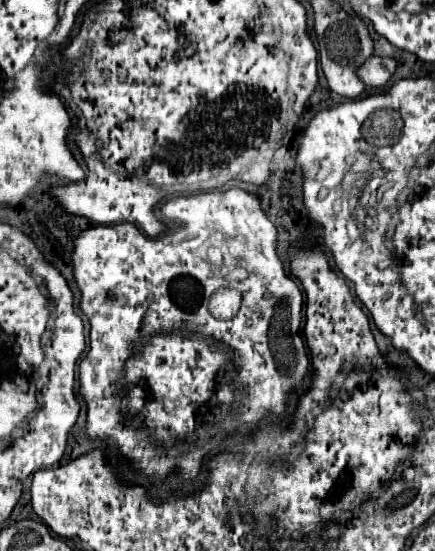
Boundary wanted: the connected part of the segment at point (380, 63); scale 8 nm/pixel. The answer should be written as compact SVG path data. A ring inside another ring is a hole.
M370 56L358 70L358 78L368 86L368 88L382 88L390 76L396 70L396 60L392 58L382 58L382 56Z

